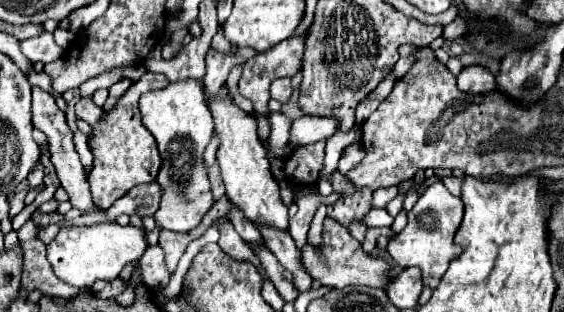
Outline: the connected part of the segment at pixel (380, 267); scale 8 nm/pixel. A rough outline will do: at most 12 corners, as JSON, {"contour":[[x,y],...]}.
{"contour":[[331,218],[301,264],[321,284],[385,288],[389,266]]}

